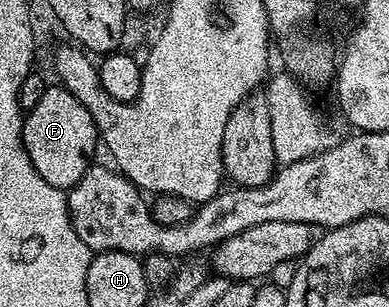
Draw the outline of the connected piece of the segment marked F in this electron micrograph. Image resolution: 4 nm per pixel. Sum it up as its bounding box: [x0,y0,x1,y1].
[21,86,99,190]

